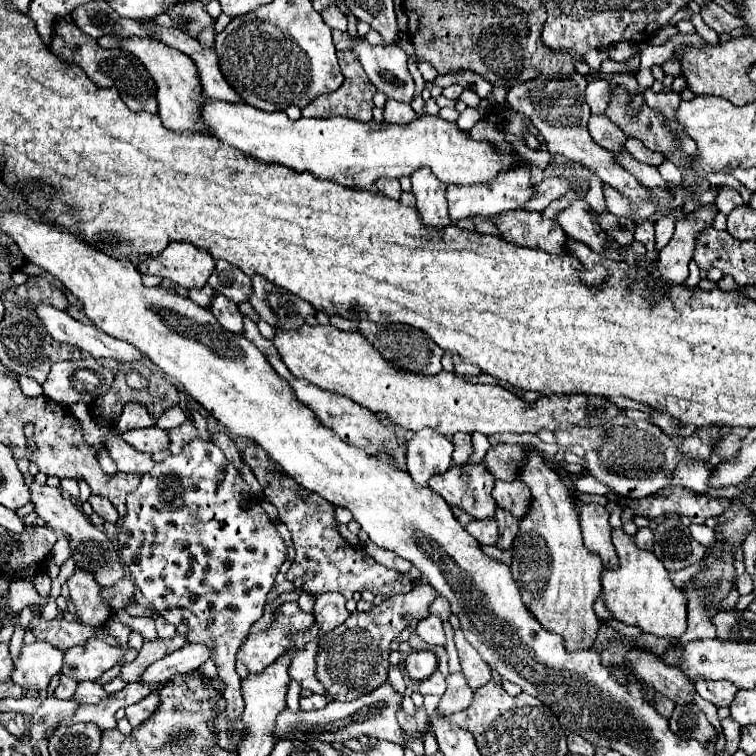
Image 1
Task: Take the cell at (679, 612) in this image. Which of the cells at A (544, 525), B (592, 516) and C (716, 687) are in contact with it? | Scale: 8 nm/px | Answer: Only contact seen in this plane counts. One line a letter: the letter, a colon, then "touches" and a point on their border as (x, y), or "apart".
A: touches (600, 582)
B: touches (615, 551)
C: apart

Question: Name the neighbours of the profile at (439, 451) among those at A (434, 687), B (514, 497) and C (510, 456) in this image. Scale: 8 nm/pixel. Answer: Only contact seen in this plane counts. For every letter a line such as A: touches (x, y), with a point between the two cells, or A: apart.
A: apart
B: apart
C: apart

